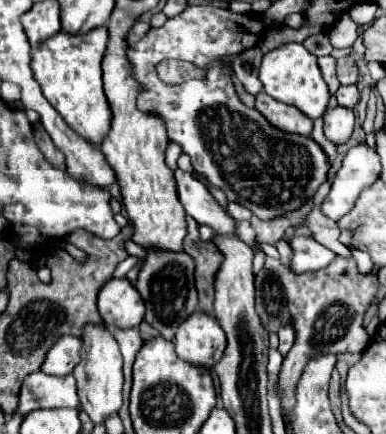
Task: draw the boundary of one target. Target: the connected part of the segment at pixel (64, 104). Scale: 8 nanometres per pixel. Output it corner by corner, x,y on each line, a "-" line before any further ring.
99,27
83,37
65,35
59,31
55,37
43,41
37,49
31,51
31,67
43,95
61,113
65,123
95,147
99,147
103,137
109,133
109,123
113,119
107,107
101,79
101,59
105,49
107,27

